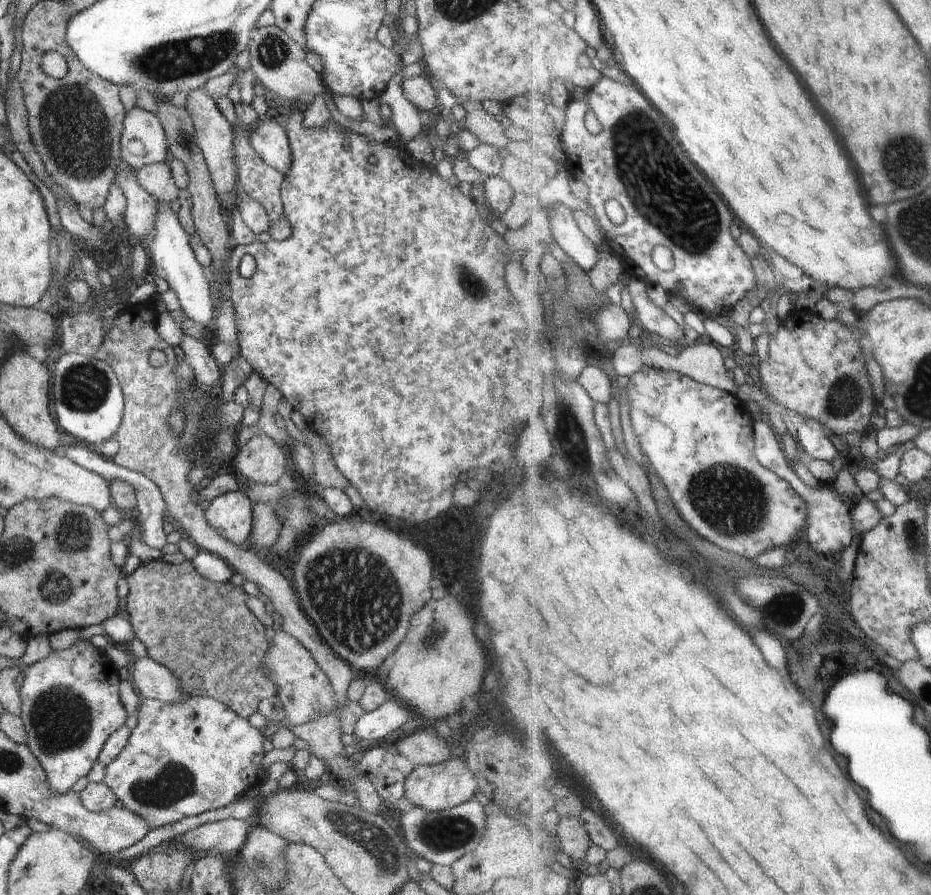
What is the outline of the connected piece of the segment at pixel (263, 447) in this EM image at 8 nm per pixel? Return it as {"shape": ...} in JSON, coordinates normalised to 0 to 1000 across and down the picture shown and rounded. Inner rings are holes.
{"shape":[[[282,485],[258,499],[250,516],[257,534],[279,542],[298,541],[311,526],[306,502]]]}

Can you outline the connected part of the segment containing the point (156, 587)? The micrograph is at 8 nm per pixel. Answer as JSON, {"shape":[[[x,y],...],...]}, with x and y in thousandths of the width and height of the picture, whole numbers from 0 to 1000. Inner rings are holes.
{"shape":[[[173,625],[153,630],[145,639],[135,644],[140,663],[135,668],[137,674],[137,685],[140,686],[139,697],[143,701],[145,714],[155,720],[158,727],[158,734],[165,737],[169,742],[176,744],[192,761],[192,769],[200,777],[216,777],[217,779],[227,779],[245,792],[248,792],[255,800],[260,803],[266,803],[277,794],[278,785],[291,778],[300,774],[299,769],[292,764],[289,755],[282,751],[282,737],[289,722],[287,715],[287,705],[285,699],[269,684],[264,677],[265,664],[260,656],[250,655],[247,650],[232,651],[217,645],[205,630],[205,626],[201,626],[193,631],[183,631]]]}

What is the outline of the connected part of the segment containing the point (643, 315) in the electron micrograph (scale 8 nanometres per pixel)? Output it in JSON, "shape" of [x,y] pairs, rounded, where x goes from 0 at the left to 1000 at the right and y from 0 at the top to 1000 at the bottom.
{"shape":[[[685,311],[677,315],[677,328],[681,340],[681,350],[684,360],[698,372],[709,375],[710,380],[727,382],[730,387],[737,387],[737,363],[731,363],[714,345],[705,342],[696,331],[697,316]]]}

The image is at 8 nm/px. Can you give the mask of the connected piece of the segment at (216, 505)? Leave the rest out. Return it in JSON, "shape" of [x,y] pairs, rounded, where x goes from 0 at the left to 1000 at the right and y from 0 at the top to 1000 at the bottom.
{"shape":[[[258,549],[230,556],[220,579],[223,587],[251,609],[264,610],[272,588],[271,561]]]}

